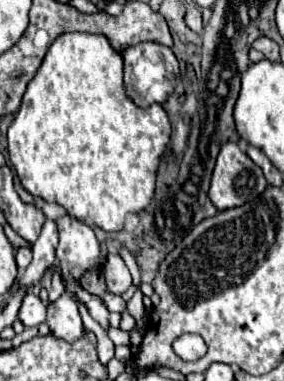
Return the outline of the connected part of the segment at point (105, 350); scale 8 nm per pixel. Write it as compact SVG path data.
M81 307L81 315L83 315L83 323L87 325L87 329L89 331L93 331L95 333L95 337L97 337L97 355L99 355L99 361L103 363L103 365L107 365L111 359L113 359L113 351L115 351L115 345L111 343L111 339L107 337L107 333L87 315L87 311L85 311L85 307Z

